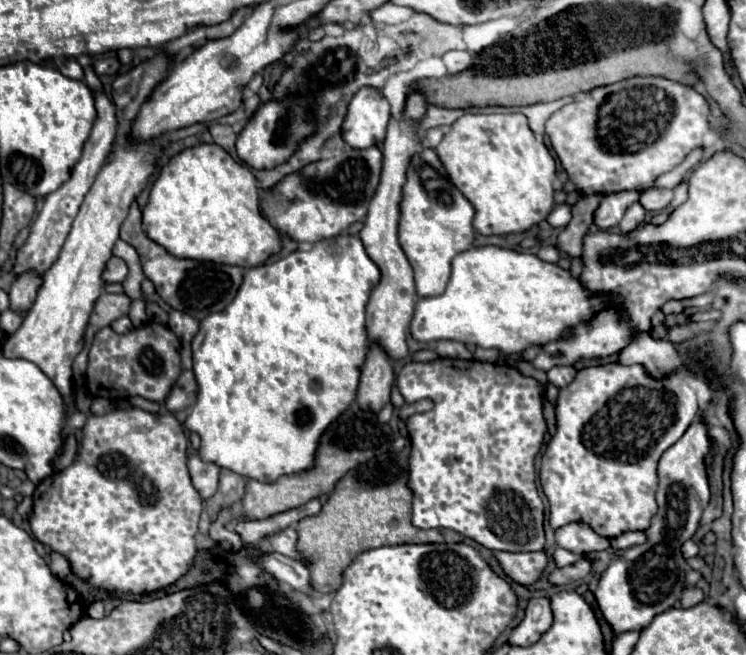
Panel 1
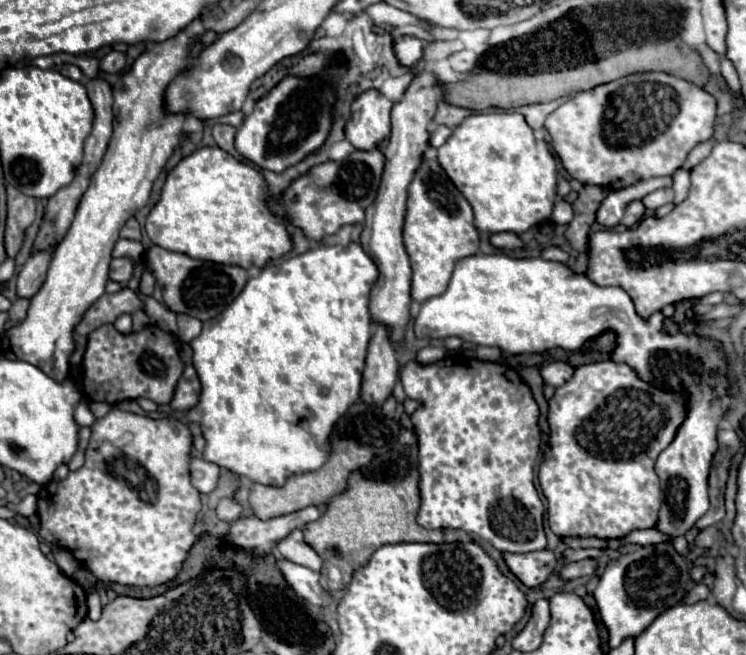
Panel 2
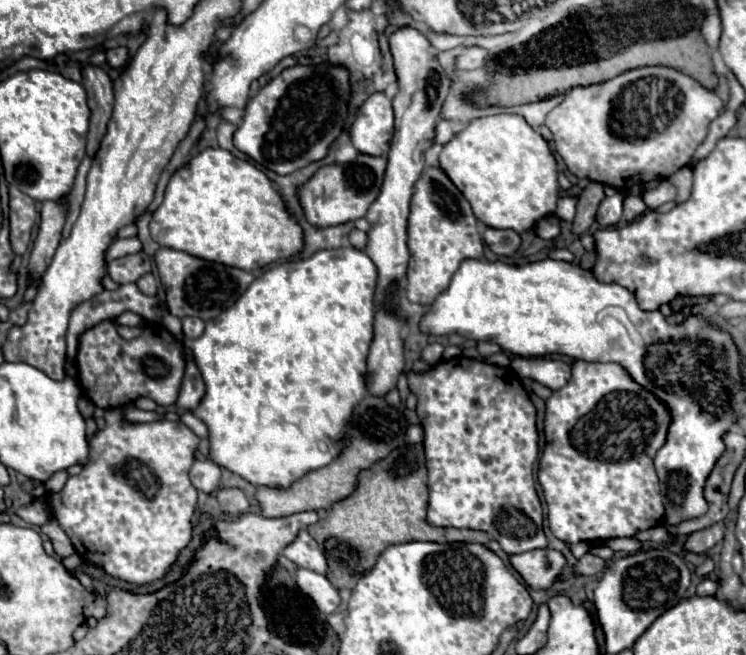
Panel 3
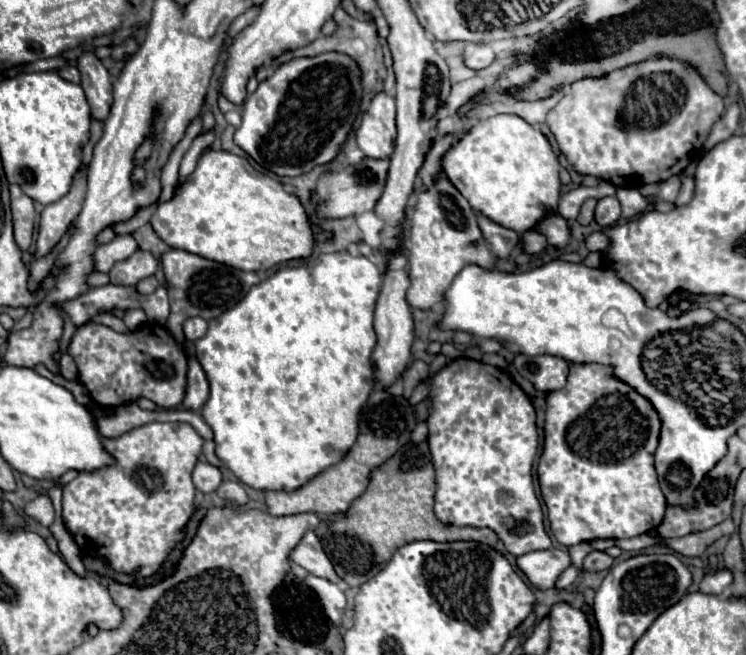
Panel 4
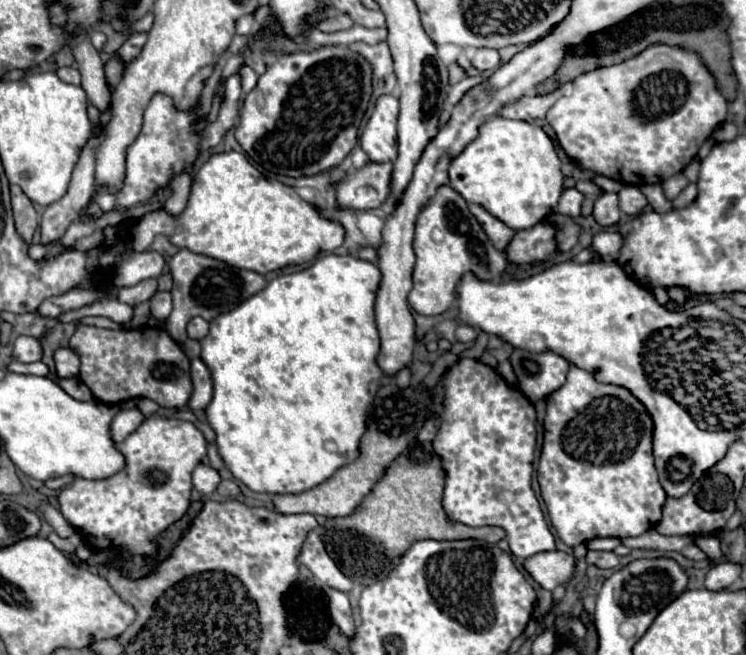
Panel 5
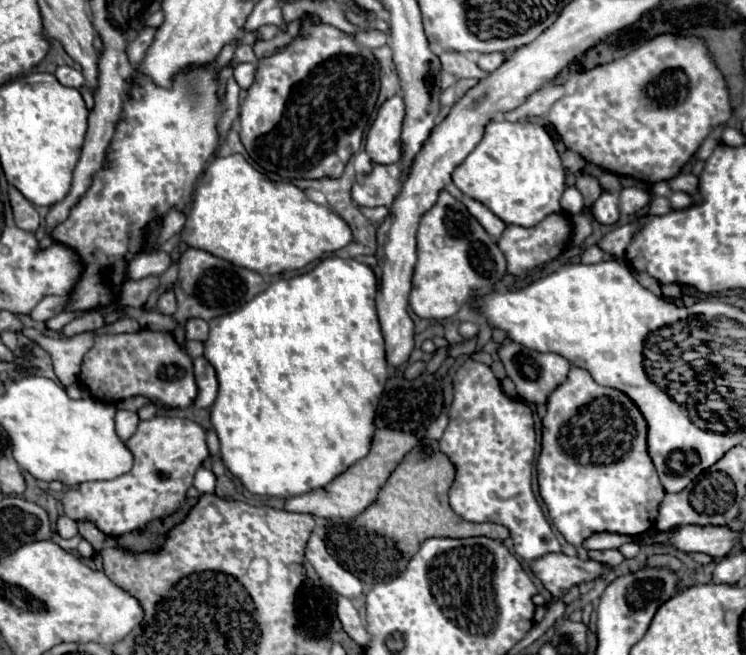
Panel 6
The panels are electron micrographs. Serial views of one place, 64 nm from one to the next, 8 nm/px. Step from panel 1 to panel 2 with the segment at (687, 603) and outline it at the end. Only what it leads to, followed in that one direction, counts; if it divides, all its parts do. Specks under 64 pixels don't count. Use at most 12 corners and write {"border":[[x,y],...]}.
{"border":[[700,582],[686,596],[686,602],[706,600],[710,588]]}

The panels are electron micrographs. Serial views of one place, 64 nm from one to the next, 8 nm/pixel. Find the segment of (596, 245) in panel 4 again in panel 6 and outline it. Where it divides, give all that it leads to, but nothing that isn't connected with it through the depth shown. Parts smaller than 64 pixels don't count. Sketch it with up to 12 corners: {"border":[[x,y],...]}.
{"border":[[638,220],[610,230],[602,248],[624,254],[638,232]]}

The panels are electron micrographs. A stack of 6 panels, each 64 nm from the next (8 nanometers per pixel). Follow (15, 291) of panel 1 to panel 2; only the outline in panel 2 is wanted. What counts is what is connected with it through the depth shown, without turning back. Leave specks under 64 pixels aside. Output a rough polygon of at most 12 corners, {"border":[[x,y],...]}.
{"border":[[54,246],[36,250],[18,274],[18,296],[32,298],[46,278]]}

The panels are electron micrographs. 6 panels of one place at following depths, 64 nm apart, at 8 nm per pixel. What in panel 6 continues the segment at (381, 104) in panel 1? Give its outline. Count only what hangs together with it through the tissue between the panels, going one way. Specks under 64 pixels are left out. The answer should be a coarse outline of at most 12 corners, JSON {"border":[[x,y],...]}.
{"border":[[402,96],[382,104],[366,138],[374,164],[402,160]]}

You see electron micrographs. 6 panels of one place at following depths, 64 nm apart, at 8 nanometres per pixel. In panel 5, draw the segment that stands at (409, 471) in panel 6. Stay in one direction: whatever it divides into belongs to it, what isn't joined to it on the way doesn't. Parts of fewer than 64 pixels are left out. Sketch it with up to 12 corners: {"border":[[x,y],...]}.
{"border":[[430,442],[400,454],[352,516],[320,536],[336,566],[372,584],[426,538],[480,538],[442,512]]}

